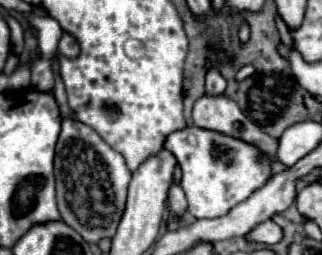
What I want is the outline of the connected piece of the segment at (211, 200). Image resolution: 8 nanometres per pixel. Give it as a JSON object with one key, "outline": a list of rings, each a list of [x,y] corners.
{"outline":[[[185,127],[165,139],[165,147],[177,157],[181,167],[181,187],[185,191],[189,213],[197,219],[221,217],[237,203],[245,201],[255,189],[263,187],[269,179],[269,163],[261,159],[261,151],[253,145],[227,137],[223,133]]]}

